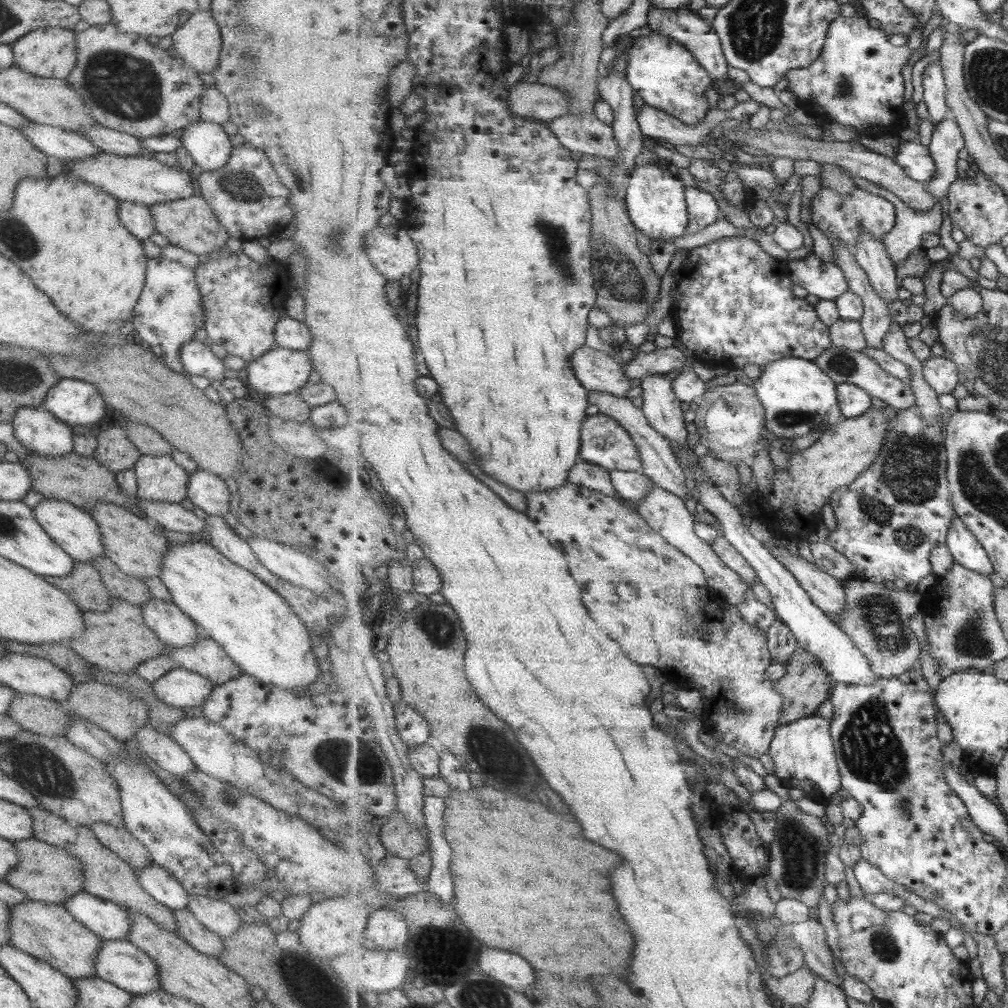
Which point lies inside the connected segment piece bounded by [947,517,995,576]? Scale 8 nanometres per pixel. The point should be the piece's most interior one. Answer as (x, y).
(965, 547)

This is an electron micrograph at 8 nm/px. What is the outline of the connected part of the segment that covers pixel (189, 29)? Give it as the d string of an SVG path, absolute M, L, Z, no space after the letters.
M197 9L170 38L175 56L197 74L211 74L217 68L221 34L209 11Z

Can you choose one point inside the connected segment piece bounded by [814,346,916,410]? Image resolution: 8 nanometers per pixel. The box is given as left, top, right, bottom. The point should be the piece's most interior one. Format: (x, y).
(844, 365)

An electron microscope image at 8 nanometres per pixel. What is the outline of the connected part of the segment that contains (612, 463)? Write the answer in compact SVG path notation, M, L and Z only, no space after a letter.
M601 412L588 416L583 423L580 458L602 466L610 473L614 470L642 472L644 469L640 448L631 434L620 422Z

